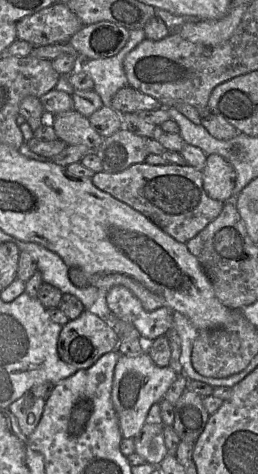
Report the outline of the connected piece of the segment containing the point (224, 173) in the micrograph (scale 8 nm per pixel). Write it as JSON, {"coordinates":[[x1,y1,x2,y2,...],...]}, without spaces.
{"coordinates":[[217,154,208,155,202,173,203,187,210,198,221,202,231,200,236,172,228,161]]}

